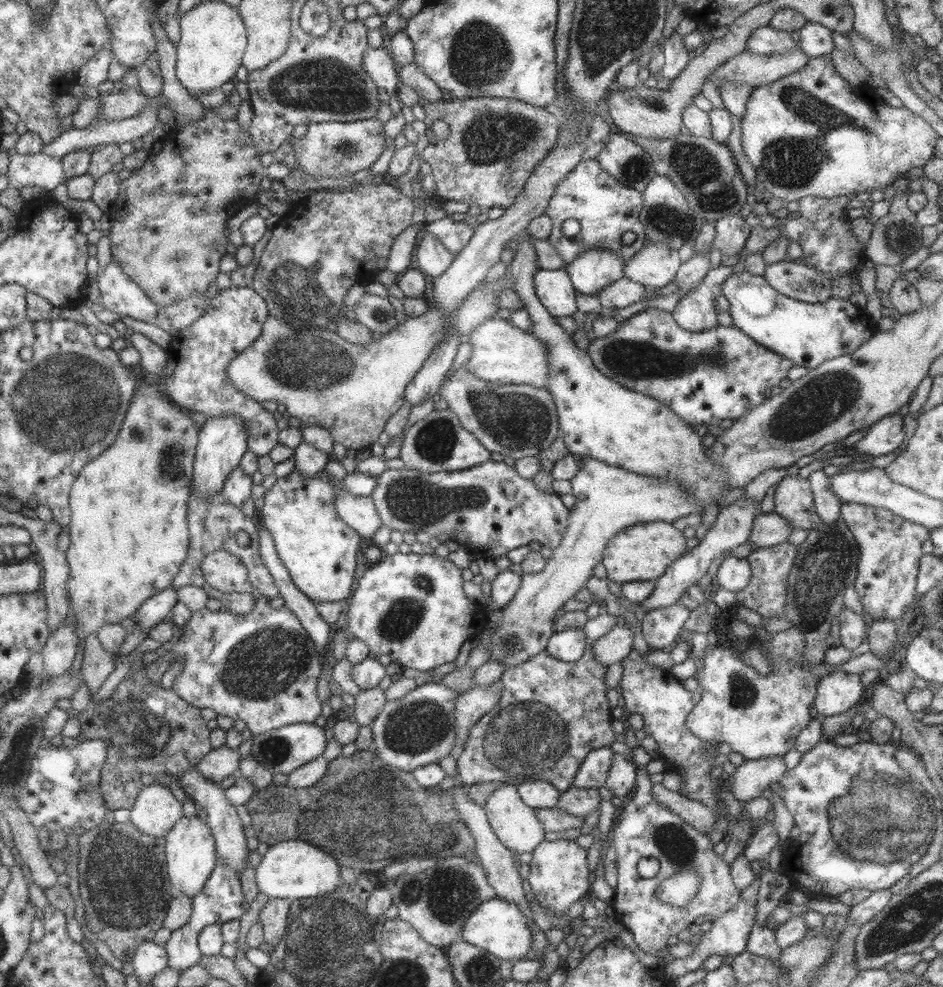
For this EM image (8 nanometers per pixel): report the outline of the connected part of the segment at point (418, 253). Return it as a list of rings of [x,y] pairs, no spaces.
[[[425,231],[415,250],[416,269],[427,278],[436,277],[445,272],[453,257],[455,254],[451,254],[439,239]]]

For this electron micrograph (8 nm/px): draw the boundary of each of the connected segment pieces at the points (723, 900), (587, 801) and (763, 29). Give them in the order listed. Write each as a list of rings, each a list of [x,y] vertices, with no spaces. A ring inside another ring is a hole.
[[[643,767],[636,768],[636,778],[635,778],[635,788],[633,789],[633,792],[631,795],[623,802],[621,805],[621,812],[619,812],[619,815],[617,816],[617,824],[613,822],[612,827],[610,828],[611,834],[613,834],[613,837],[611,838],[610,846],[613,847],[613,850],[615,851],[615,855],[617,856],[615,858],[615,862],[617,863],[617,886],[614,888],[614,894],[613,899],[611,902],[612,906],[612,912],[613,918],[618,921],[626,930],[631,932],[634,942],[639,948],[639,951],[643,951],[643,953],[648,953],[649,955],[656,956],[657,951],[661,951],[663,948],[665,948],[665,945],[667,945],[667,937],[671,935],[676,935],[681,932],[681,930],[685,930],[685,928],[689,928],[689,924],[693,923],[695,918],[699,918],[699,916],[705,916],[708,920],[717,919],[717,917],[720,917],[727,911],[727,909],[731,909],[737,901],[740,900],[740,892],[736,890],[736,887],[733,885],[732,879],[730,878],[730,866],[722,862],[721,856],[717,856],[715,852],[713,852],[713,846],[714,844],[709,841],[709,838],[707,836],[704,836],[699,830],[696,830],[694,827],[691,827],[689,824],[686,824],[683,820],[679,819],[679,816],[676,816],[675,814],[672,814],[667,808],[662,808],[654,799],[653,795],[651,795],[651,786],[652,783],[649,781],[648,774],[645,774],[645,770]],[[643,857],[653,857],[659,861],[659,872],[655,874],[654,878],[641,878],[639,874],[637,874],[636,865],[637,861],[640,858]],[[682,871],[690,871],[693,872],[698,880],[698,890],[697,893],[689,900],[687,903],[685,903],[683,906],[677,906],[675,905],[669,905],[661,900],[658,900],[656,896],[654,896],[654,891],[656,890],[656,887],[667,878],[670,878],[673,876],[673,874],[677,875],[678,873],[681,873]]]
[[[569,787],[560,793],[556,808],[583,820],[587,814],[599,808],[599,802],[597,789]]]
[[[767,24],[757,27],[749,33],[749,37],[747,37],[746,50],[754,52],[755,54],[767,56],[775,53],[785,53],[787,51],[791,51],[795,45],[797,45],[797,43],[795,44],[795,42],[793,42],[789,32],[771,28]]]

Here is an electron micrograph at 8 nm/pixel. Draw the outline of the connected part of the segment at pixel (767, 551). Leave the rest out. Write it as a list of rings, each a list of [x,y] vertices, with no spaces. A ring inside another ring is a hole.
[[[785,541],[772,547],[755,549],[746,554],[745,557],[751,569],[751,578],[743,590],[734,592],[736,599],[734,607],[743,606],[751,609],[765,620],[784,617],[782,613],[787,599],[787,573],[793,566],[795,553],[797,553],[797,545]]]

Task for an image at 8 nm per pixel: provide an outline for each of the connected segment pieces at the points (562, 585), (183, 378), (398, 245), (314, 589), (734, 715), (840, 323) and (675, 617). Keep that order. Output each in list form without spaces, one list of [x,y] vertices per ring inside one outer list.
[[[581,456],[579,460],[580,470],[570,481],[574,504],[569,508],[568,525],[561,542],[546,559],[540,573],[521,575],[519,589],[511,597],[510,604],[500,610],[499,626],[483,629],[473,640],[473,643],[478,643],[481,636],[485,637],[485,650],[489,654],[487,661],[497,660],[505,669],[545,650],[553,633],[551,626],[555,613],[573,598],[575,591],[585,587],[585,581],[592,576],[591,570],[601,562],[603,548],[611,536],[634,524],[672,523],[677,518],[695,513],[699,506],[699,501],[677,483],[623,471],[623,468],[602,464],[587,456]]]
[[[231,284],[230,287],[218,290],[212,298],[210,305],[205,308],[188,328],[179,330],[179,333],[172,338],[170,346],[166,349],[167,361],[163,371],[158,375],[157,385],[162,394],[177,407],[189,413],[199,413],[208,418],[215,418],[221,415],[237,416],[243,422],[245,434],[247,434],[247,450],[253,452],[259,458],[268,454],[278,444],[279,428],[276,425],[271,413],[261,407],[259,402],[249,399],[243,392],[238,392],[226,376],[226,367],[235,359],[253,340],[259,336],[263,322],[267,318],[267,305],[263,298],[253,290],[253,287],[237,287]]]
[[[425,220],[419,224],[412,224],[393,239],[389,255],[387,255],[385,270],[399,276],[408,269],[411,264],[411,252],[415,246],[415,236],[417,236],[419,229],[424,228],[425,224],[427,224]]]
[[[294,469],[291,471],[285,478],[277,478],[269,490],[264,492],[259,519],[271,534],[275,552],[288,570],[292,583],[304,595],[307,595],[313,603],[343,601],[351,594],[360,536],[337,516],[335,504],[333,504],[335,491],[344,489],[355,496],[370,496],[375,487],[376,478],[356,471],[354,474],[346,475],[339,484],[335,484],[328,480],[325,470],[320,471],[315,477],[299,475],[299,472]]]
[[[790,627],[774,633],[769,641],[765,641],[764,637],[755,633],[748,640],[748,645],[756,646],[771,666],[771,671],[763,676],[751,666],[744,664],[740,658],[741,652],[731,651],[733,645],[730,640],[723,637],[723,632],[717,631],[716,633],[717,645],[709,653],[705,653],[702,659],[703,667],[697,669],[693,676],[698,682],[701,699],[685,717],[685,724],[689,732],[705,742],[729,744],[731,751],[741,754],[744,760],[771,758],[771,756],[783,757],[787,750],[794,748],[799,731],[805,728],[812,719],[809,715],[809,707],[814,702],[817,680],[820,679],[819,676],[813,675],[801,667],[813,664],[803,660],[804,640],[800,629]]]
[[[745,270],[729,275],[721,284],[721,294],[729,303],[728,314],[733,326],[760,346],[789,360],[792,365],[807,370],[816,368],[824,361],[835,359],[837,356],[850,355],[877,331],[876,324],[865,310],[858,309],[849,303],[848,299],[831,297],[822,303],[801,302],[779,294],[765,282],[763,275],[749,274]]]
[[[679,604],[653,609],[641,621],[641,636],[649,650],[675,646],[683,636],[683,623],[690,611]]]

